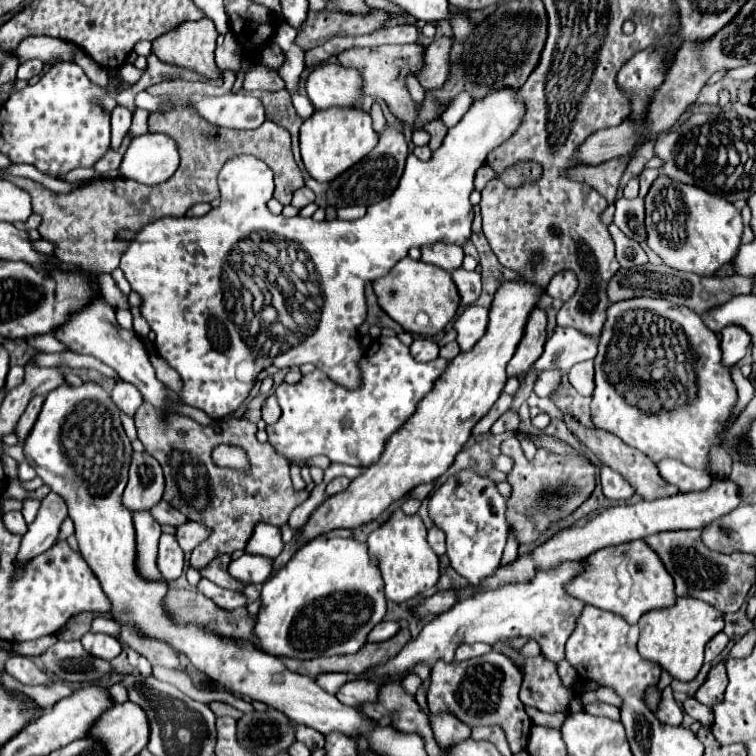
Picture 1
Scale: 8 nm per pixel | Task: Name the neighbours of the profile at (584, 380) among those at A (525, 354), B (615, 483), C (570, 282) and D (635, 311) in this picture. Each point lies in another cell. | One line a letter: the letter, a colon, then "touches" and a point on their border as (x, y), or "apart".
A: apart
B: apart
C: apart
D: touches (593, 378)

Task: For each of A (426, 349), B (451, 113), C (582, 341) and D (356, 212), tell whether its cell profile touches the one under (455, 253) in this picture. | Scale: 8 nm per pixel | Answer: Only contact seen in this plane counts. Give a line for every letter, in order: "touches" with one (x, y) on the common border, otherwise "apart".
A: apart
B: apart
C: apart
D: apart

